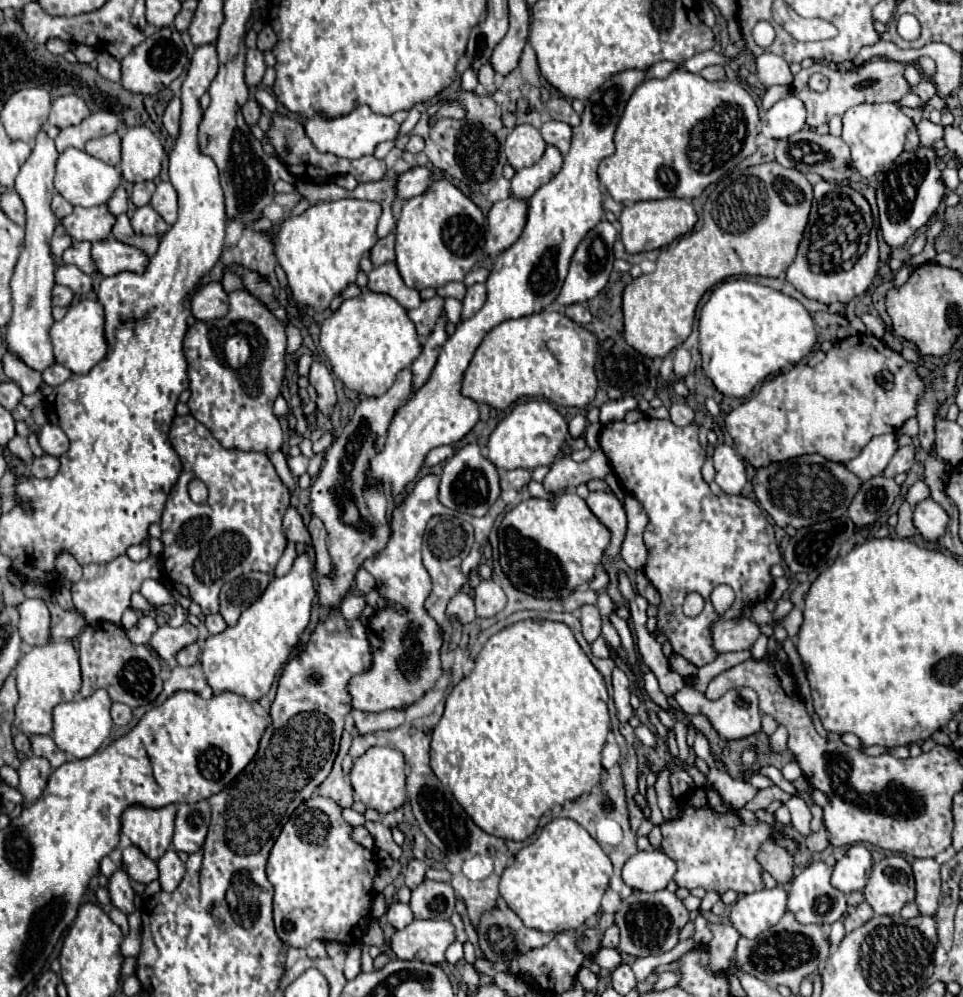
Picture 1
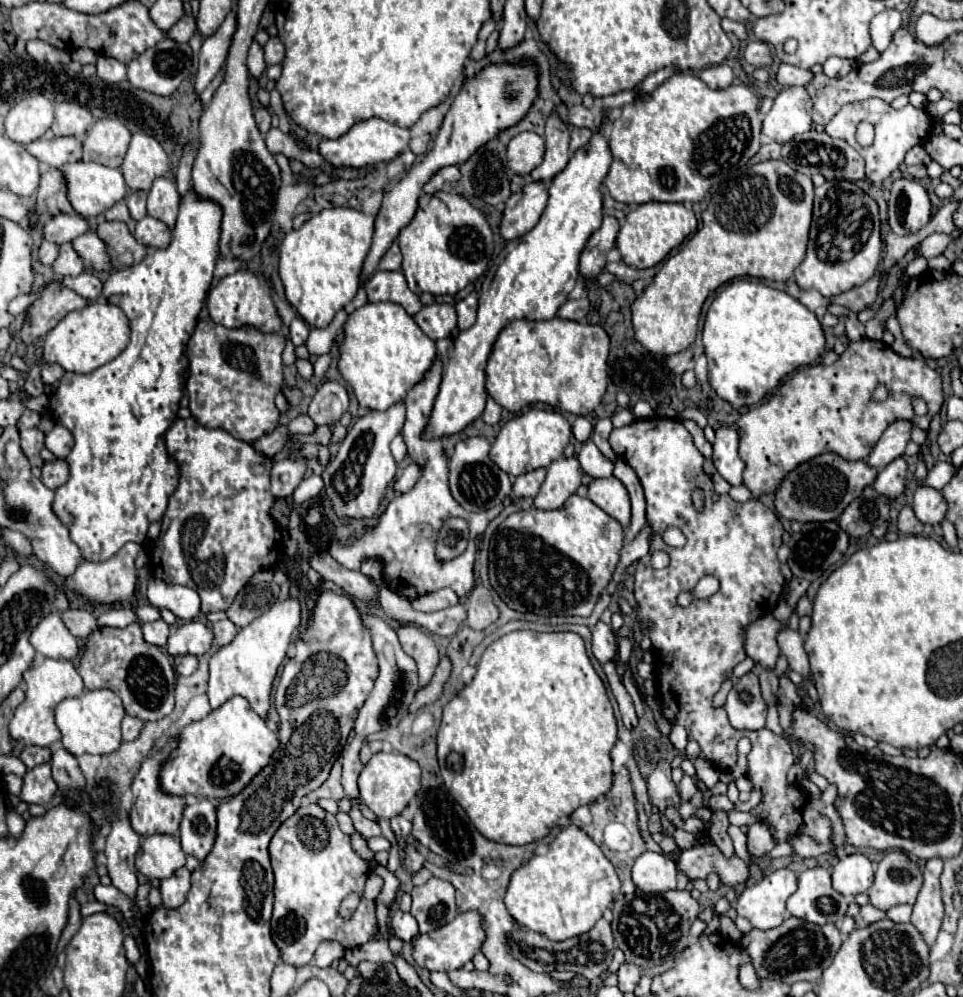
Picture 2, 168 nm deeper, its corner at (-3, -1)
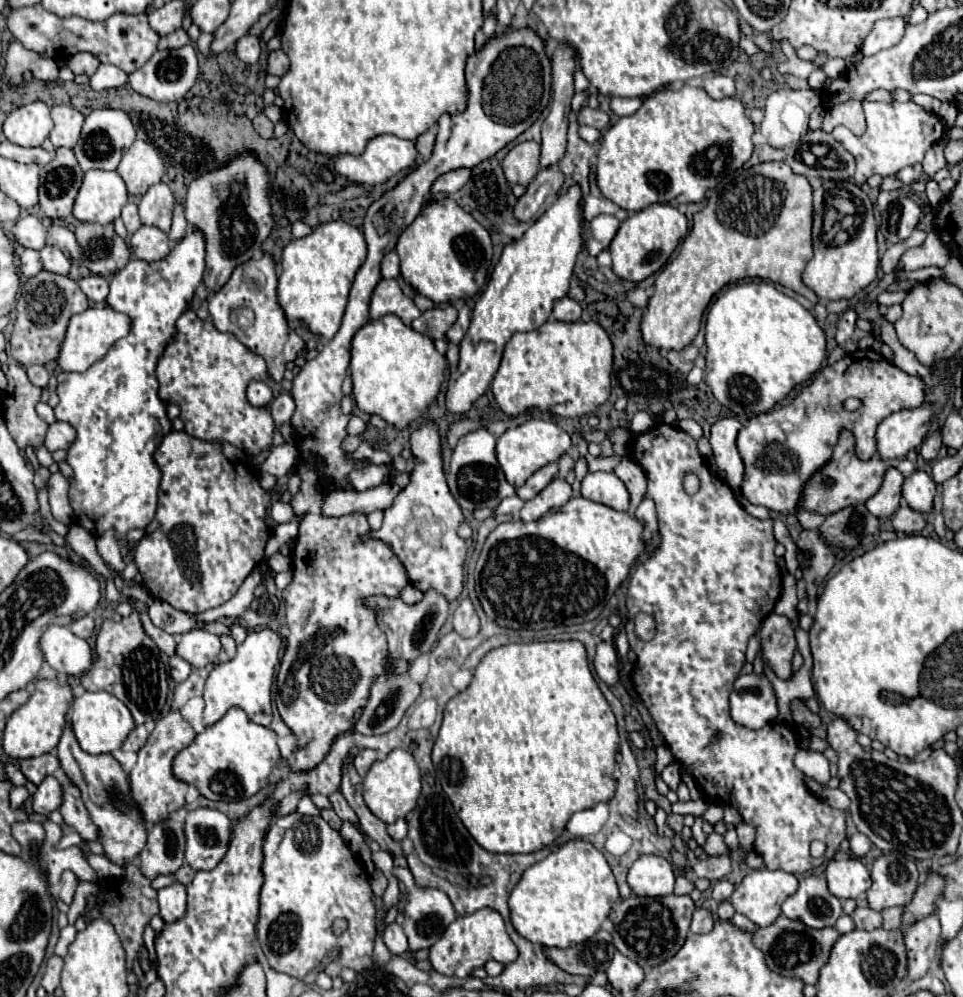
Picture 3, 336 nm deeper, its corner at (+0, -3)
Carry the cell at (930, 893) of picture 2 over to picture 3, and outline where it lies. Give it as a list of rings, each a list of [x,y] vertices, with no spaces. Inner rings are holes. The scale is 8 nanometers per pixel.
[[[937,913],[909,927],[903,927],[903,937],[905,937],[905,951],[907,951],[907,977],[911,981],[917,981],[929,971],[931,961],[935,957],[937,943],[941,939]]]

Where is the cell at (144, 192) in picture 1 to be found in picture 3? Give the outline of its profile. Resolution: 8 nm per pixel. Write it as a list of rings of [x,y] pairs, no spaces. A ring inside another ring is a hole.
[[[127,203],[127,205],[123,207],[121,219],[123,219],[129,235],[133,235],[133,233],[141,227],[141,221],[139,221],[139,215],[137,215],[137,205],[135,205],[135,203]]]

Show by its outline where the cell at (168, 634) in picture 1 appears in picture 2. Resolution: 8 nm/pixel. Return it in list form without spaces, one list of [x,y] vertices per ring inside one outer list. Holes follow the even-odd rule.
[[[192,619],[192,621],[186,621],[186,623],[180,623],[176,627],[176,631],[168,637],[168,643],[166,643],[166,651],[176,657],[176,655],[204,655],[210,645],[214,641],[214,635],[210,631],[208,625],[200,623],[198,619]]]

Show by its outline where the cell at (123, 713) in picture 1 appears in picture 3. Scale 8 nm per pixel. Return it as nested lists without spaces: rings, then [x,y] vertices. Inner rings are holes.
[[[137,725],[137,727],[129,733],[129,737],[125,739],[125,743],[123,743],[121,749],[123,749],[123,751],[133,751],[133,753],[137,753],[137,751],[145,745],[147,737],[149,737],[149,733],[147,733],[145,725]]]

